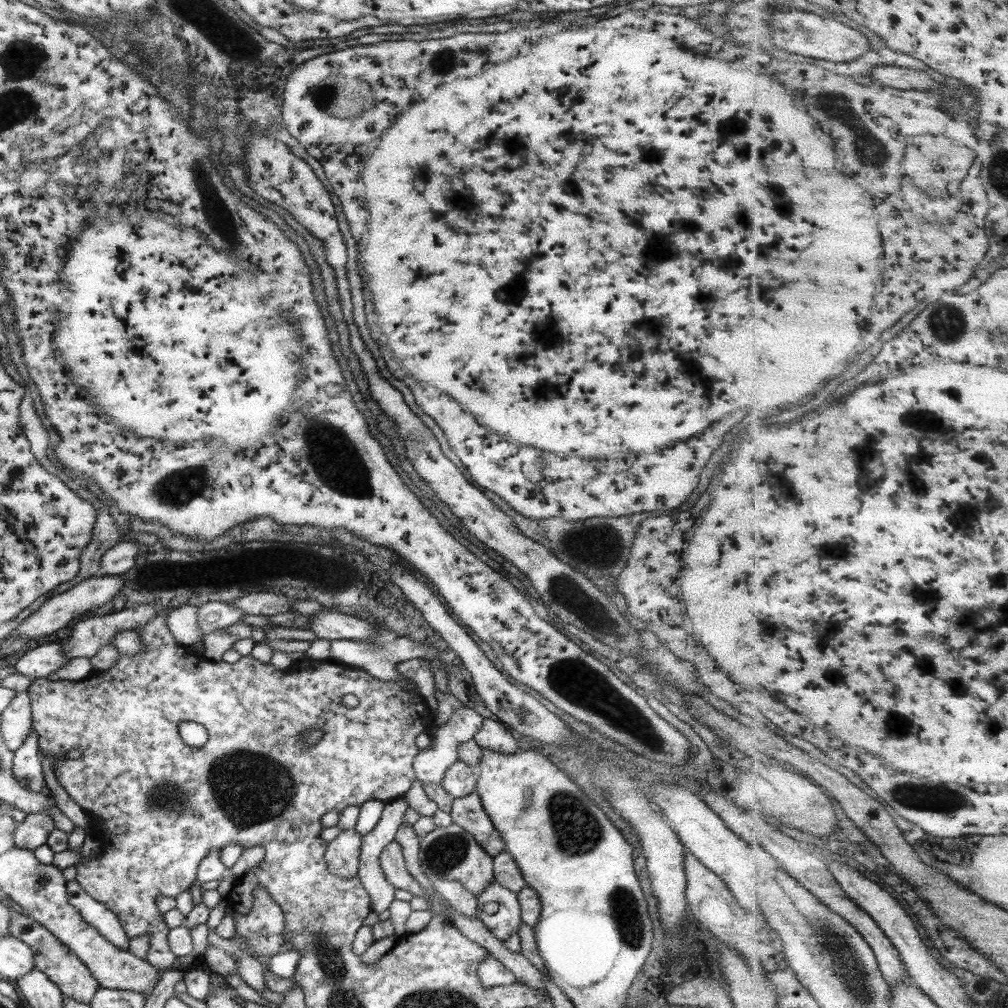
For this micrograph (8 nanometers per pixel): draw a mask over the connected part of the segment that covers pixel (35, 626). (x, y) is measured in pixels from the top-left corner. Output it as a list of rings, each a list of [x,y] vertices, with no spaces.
[[[101,575],[93,576],[89,579],[79,582],[76,586],[69,589],[69,591],[51,597],[51,599],[43,602],[41,607],[37,608],[37,612],[31,613],[29,617],[25,618],[17,630],[13,630],[11,636],[33,638],[33,641],[40,636],[53,636],[53,633],[59,629],[65,628],[67,624],[75,616],[83,614],[89,610],[97,607],[103,607],[105,603],[109,603],[115,596],[119,595],[121,587],[123,587],[123,580],[117,578],[118,575]]]

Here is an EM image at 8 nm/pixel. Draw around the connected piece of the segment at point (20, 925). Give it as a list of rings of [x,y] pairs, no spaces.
[[[11,909],[8,934],[22,940],[33,951],[35,969],[42,972],[54,985],[57,985],[63,997],[88,1004],[99,988],[99,984],[92,977],[90,970],[72,952],[69,952],[69,949],[63,946],[60,940],[57,940],[38,922]]]

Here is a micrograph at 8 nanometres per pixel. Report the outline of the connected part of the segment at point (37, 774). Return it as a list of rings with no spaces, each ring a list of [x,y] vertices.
[[[34,730],[29,732],[23,744],[13,752],[11,774],[20,783],[20,786],[29,792],[39,793],[44,788],[40,752]]]

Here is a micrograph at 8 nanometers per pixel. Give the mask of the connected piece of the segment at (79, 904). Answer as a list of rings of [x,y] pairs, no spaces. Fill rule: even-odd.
[[[66,881],[65,895],[68,903],[77,909],[81,918],[96,928],[97,932],[105,937],[105,940],[108,940],[115,948],[122,951],[127,950],[127,935],[112,912],[87,895],[76,881]]]

